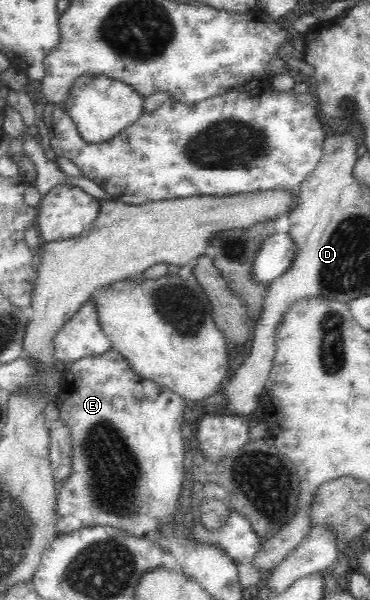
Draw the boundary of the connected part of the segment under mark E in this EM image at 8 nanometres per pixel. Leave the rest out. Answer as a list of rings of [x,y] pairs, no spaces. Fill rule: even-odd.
[[[113,349],[98,357],[79,359],[68,364],[62,372],[62,383],[55,403],[60,418],[71,427],[73,475],[57,492],[56,530],[65,534],[82,527],[109,524],[156,543],[159,527],[168,522],[177,510],[185,480],[185,443],[181,429],[189,401],[173,388],[137,374],[128,360]]]

